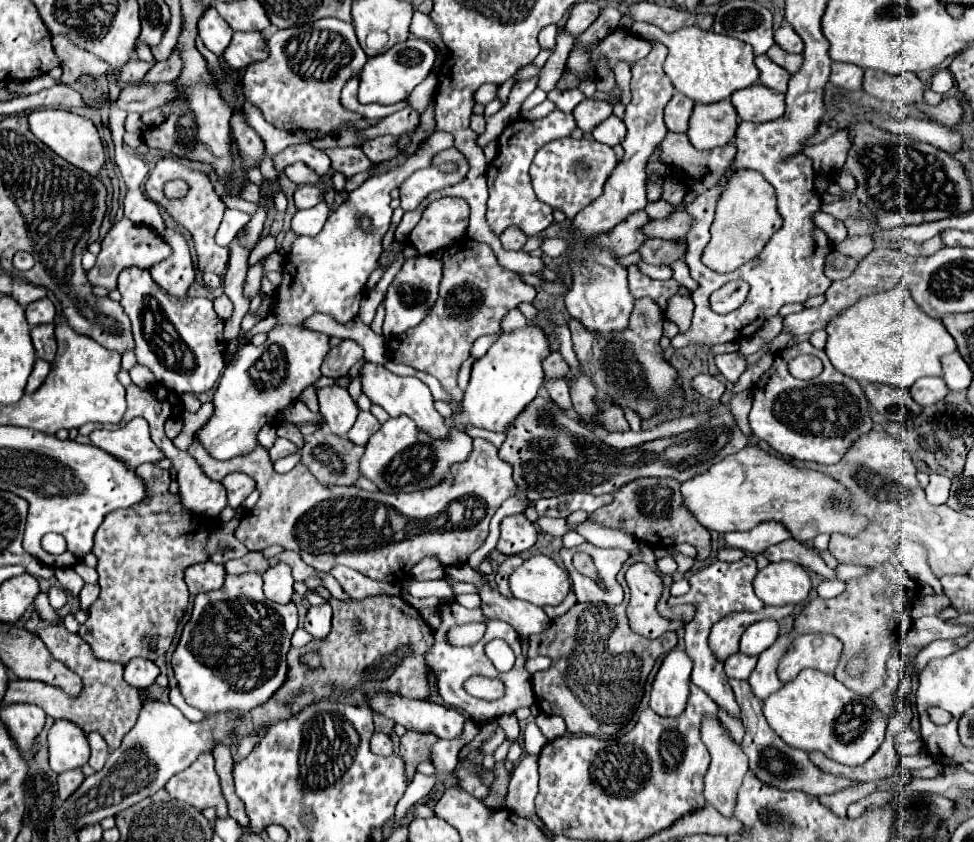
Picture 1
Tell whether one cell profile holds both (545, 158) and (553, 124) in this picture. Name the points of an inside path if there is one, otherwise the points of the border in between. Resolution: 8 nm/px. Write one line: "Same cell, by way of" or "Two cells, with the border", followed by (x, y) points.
Two cells, with the border (554, 210), (537, 198), (530, 177), (530, 167), (539, 148), (557, 138), (571, 135)

